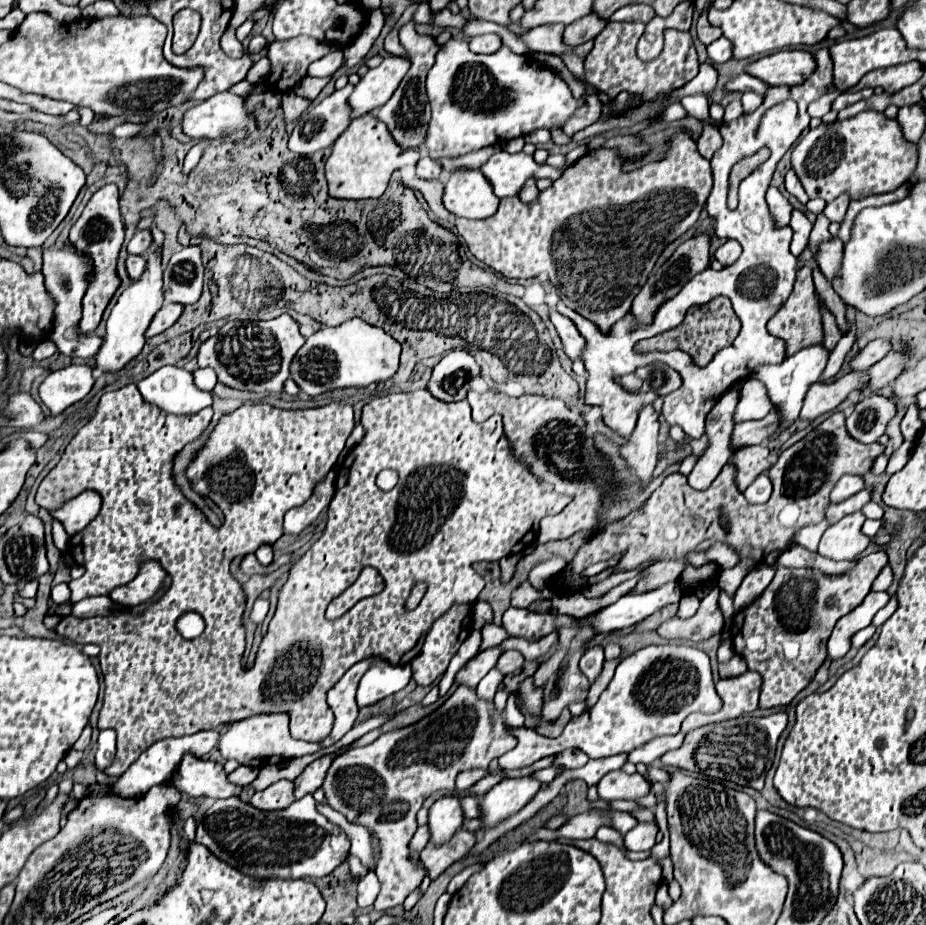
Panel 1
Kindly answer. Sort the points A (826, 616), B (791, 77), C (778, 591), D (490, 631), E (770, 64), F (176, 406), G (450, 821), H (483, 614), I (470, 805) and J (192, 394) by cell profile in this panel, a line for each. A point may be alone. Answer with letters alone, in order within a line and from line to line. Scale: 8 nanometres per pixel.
A C
B E
D
F J
G
H
I

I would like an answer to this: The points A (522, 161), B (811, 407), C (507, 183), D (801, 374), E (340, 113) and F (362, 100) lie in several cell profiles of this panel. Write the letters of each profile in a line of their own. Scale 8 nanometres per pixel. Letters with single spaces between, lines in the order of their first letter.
A C
B
D
E
F

